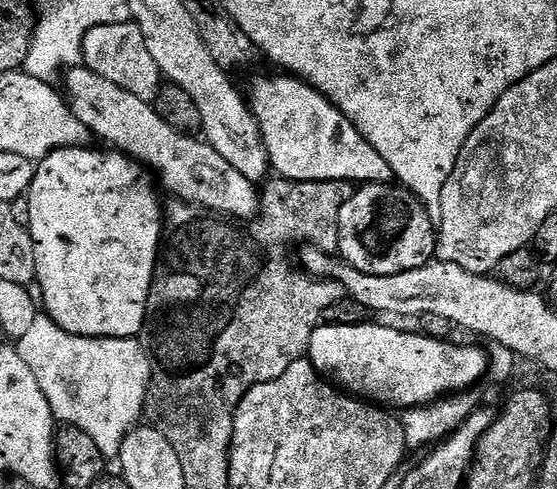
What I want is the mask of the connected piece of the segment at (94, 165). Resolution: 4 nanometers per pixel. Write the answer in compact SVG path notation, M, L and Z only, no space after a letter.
M90 145L61 147L51 155L45 155L34 168L34 180L31 183L28 198L25 200L25 203L27 202L25 218L28 220L30 236L36 249L36 273L38 274L36 287L42 290L40 303L45 314L49 315L51 321L56 325L60 325L60 329L85 339L132 339L141 336L146 325L146 303L150 299L154 267L158 264L164 226L164 207L161 202L158 204L158 195L150 188L151 176L147 174L141 163L137 163L135 159L131 159L129 155L120 151L113 149L93 151L92 148L93 146Z

